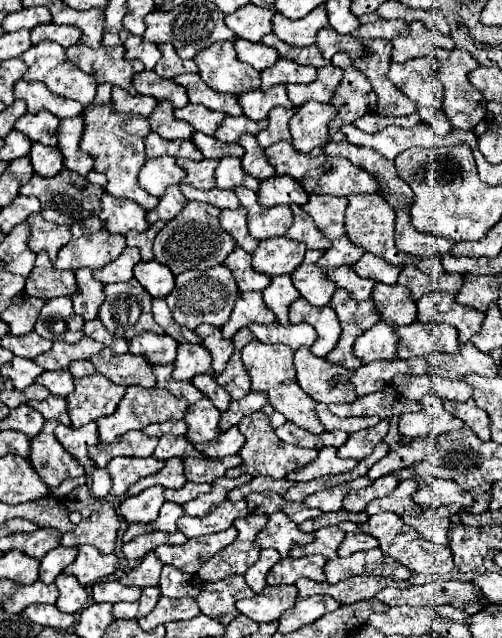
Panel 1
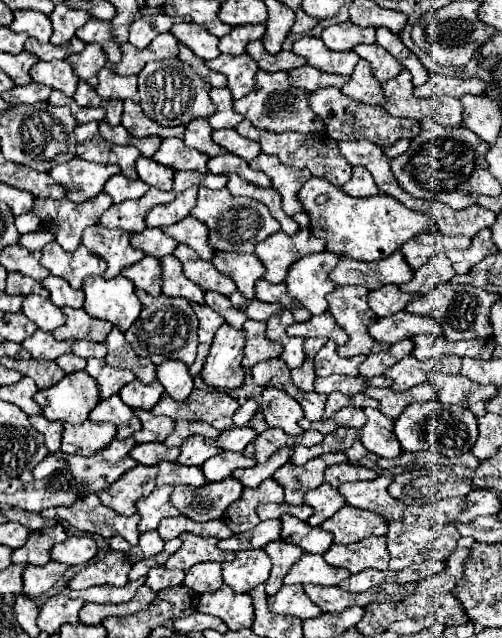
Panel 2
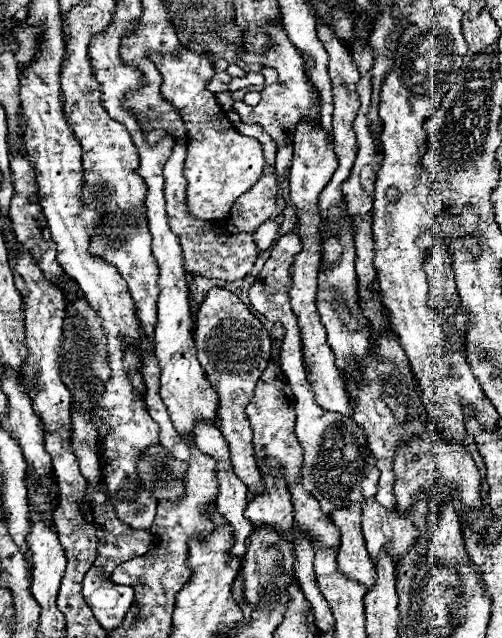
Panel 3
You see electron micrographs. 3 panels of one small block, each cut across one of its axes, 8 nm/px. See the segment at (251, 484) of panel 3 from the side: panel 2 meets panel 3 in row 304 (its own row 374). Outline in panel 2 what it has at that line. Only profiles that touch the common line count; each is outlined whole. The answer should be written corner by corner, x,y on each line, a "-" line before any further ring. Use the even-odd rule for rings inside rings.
224,324
216,332
206,364
200,374
208,386
218,390
232,390
244,384
244,376
246,376
242,368
244,340
246,334
228,324

